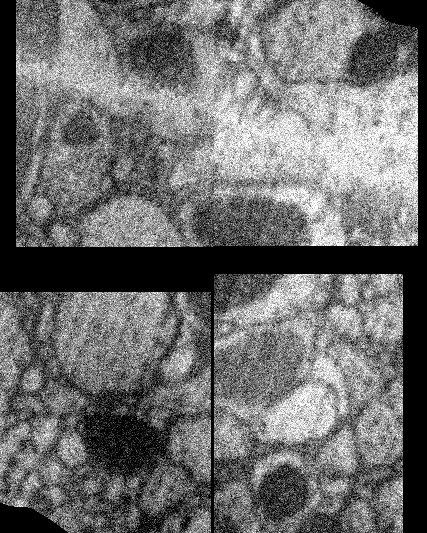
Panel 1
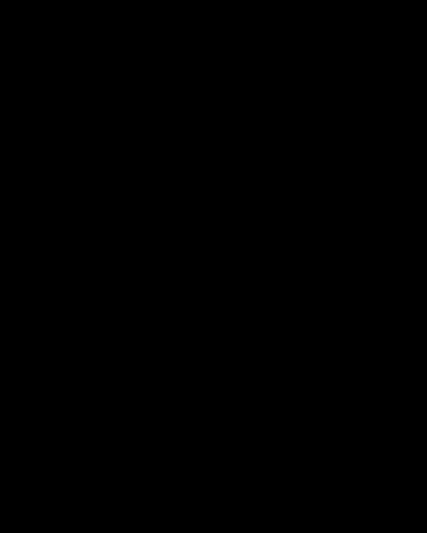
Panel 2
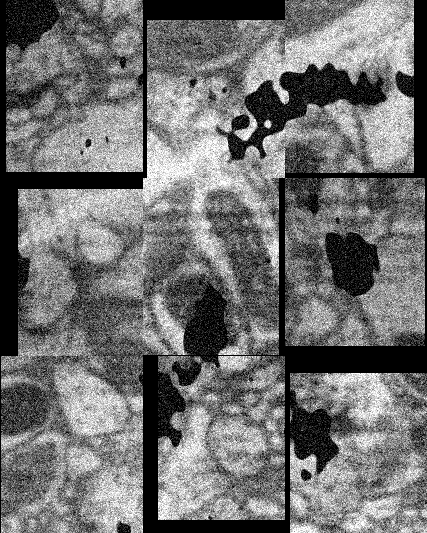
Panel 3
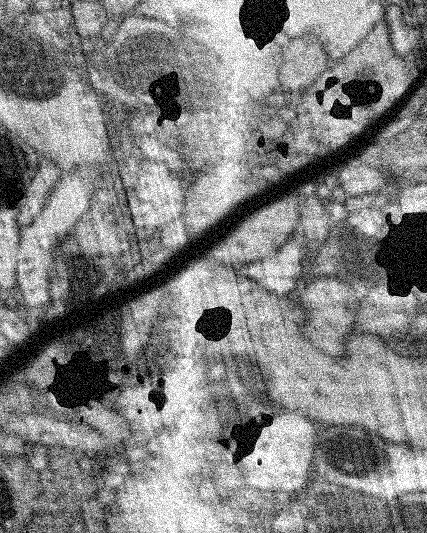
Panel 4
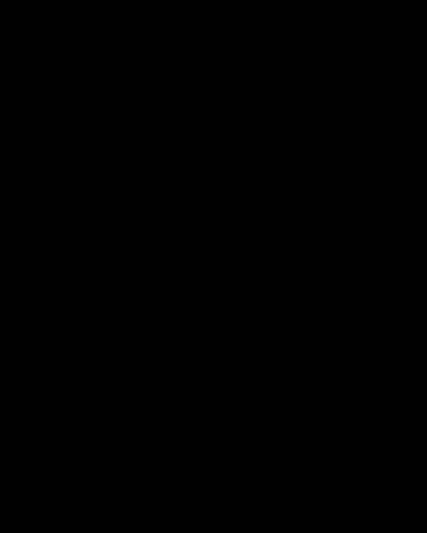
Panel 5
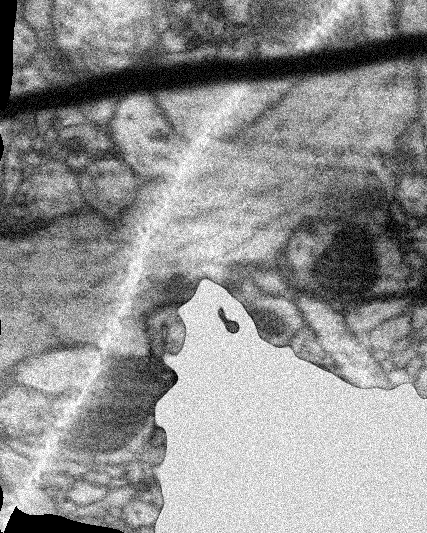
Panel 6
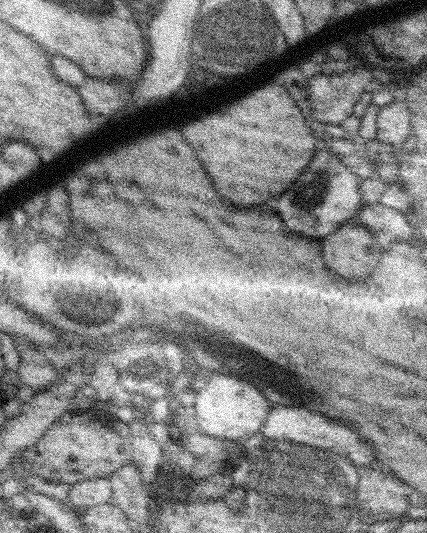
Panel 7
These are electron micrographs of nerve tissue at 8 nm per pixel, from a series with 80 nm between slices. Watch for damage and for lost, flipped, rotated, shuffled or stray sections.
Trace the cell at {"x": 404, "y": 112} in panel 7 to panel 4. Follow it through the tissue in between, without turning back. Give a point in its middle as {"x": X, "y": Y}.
{"x": 356, "y": 179}

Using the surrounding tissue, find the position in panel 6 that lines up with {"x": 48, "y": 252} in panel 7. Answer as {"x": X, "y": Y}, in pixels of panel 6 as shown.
{"x": 412, "y": 238}

